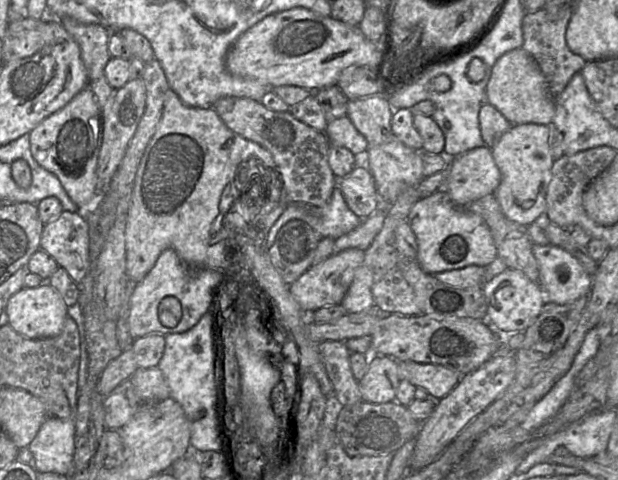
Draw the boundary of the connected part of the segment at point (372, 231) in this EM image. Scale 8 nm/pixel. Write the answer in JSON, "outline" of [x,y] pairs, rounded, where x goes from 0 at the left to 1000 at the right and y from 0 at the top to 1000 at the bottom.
{"outline":[[[607,438],[578,475],[542,500],[539,527],[566,517],[591,523],[617,481],[623,454],[623,440]]]}

